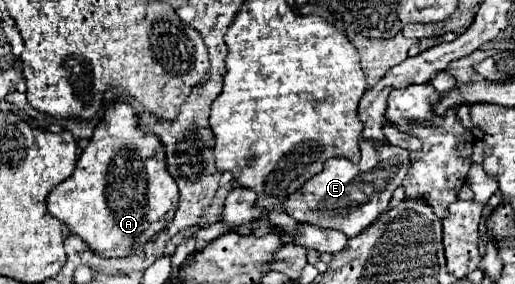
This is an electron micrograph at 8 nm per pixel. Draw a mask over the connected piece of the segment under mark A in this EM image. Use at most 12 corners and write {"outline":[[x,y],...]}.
{"outline":[[117,102],[47,210],[93,254],[175,216],[159,138]]}

